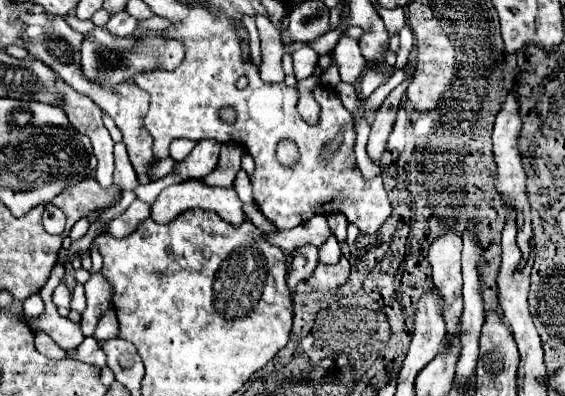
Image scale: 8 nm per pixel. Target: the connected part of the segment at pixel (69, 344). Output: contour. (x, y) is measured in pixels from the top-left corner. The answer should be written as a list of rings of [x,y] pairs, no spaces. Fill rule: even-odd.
[[[49,296],[49,304],[45,306],[45,312],[33,320],[33,331],[37,332],[37,330],[49,334],[63,350],[73,350],[85,340],[85,336],[81,336],[79,324],[59,316],[55,304],[51,302],[51,296]]]

